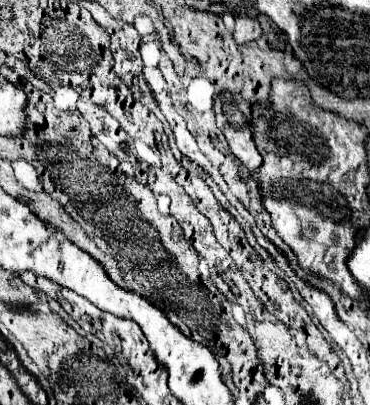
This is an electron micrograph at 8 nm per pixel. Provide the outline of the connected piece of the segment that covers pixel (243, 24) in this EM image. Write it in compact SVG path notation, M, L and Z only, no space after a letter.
M248 16L236 18L236 26L234 26L234 32L232 32L232 38L238 44L254 42L260 34L262 34L262 30L260 30L260 24L258 24L256 18L248 18Z

